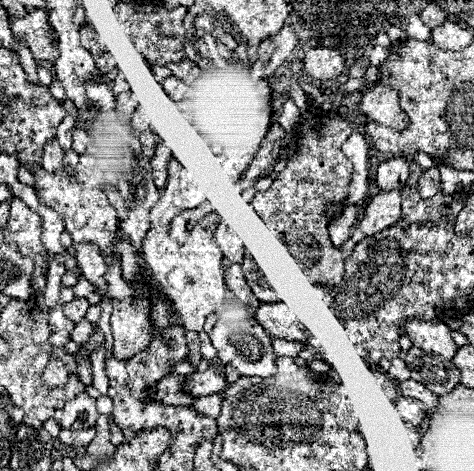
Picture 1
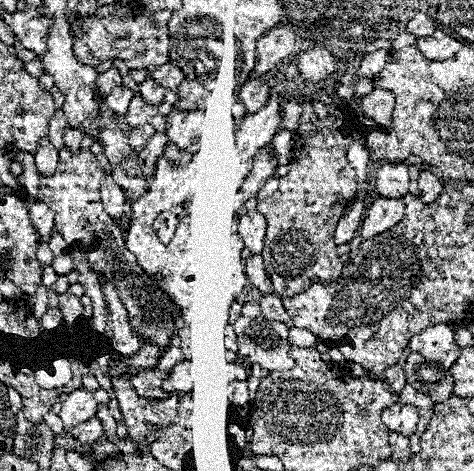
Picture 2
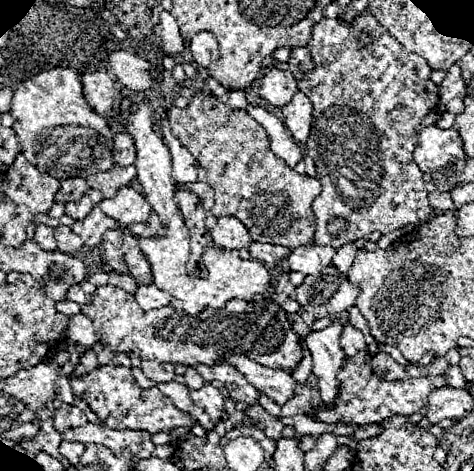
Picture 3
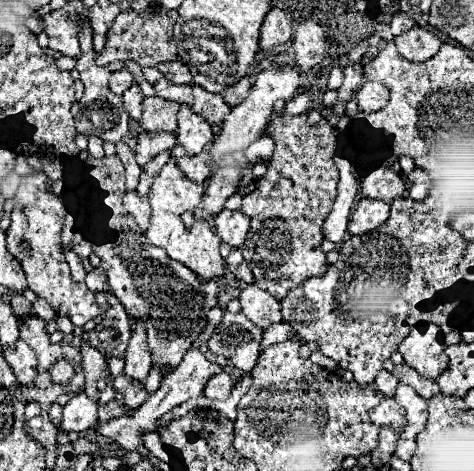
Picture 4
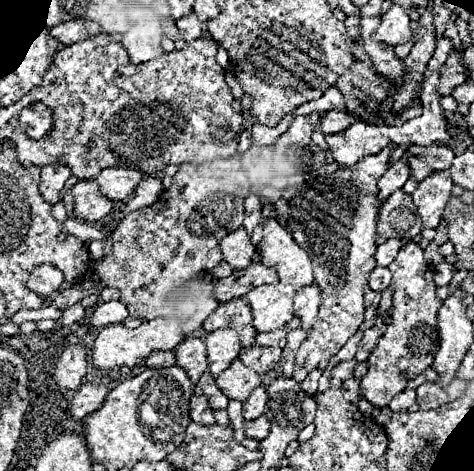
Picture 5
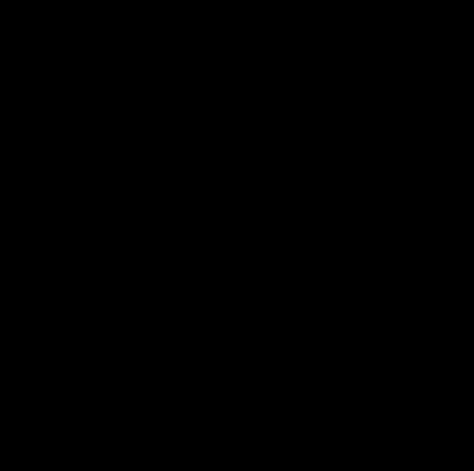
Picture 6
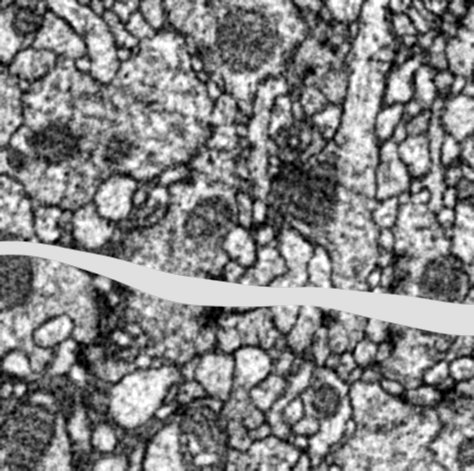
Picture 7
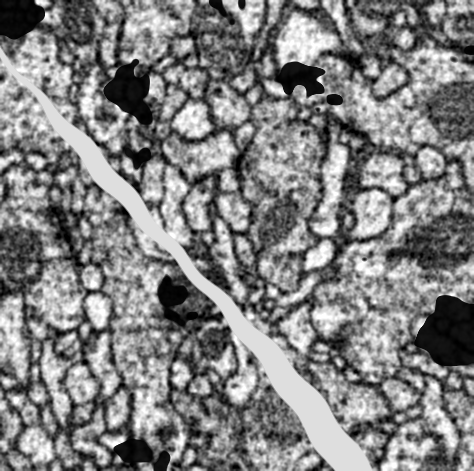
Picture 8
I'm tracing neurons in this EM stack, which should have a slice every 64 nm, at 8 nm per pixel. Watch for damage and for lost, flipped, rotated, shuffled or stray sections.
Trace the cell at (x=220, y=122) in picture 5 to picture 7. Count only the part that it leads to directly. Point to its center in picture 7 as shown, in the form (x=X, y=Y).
(x=74, y=133)

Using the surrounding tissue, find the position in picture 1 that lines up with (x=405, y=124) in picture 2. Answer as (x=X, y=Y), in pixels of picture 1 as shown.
(x=409, y=116)

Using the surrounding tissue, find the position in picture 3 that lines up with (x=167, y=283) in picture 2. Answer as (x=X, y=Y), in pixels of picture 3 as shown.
(x=245, y=304)

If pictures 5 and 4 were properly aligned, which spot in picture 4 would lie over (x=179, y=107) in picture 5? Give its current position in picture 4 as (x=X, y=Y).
(x=355, y=312)

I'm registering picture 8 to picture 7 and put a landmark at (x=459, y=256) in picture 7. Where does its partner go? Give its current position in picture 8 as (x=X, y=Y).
(x=11, y=287)

